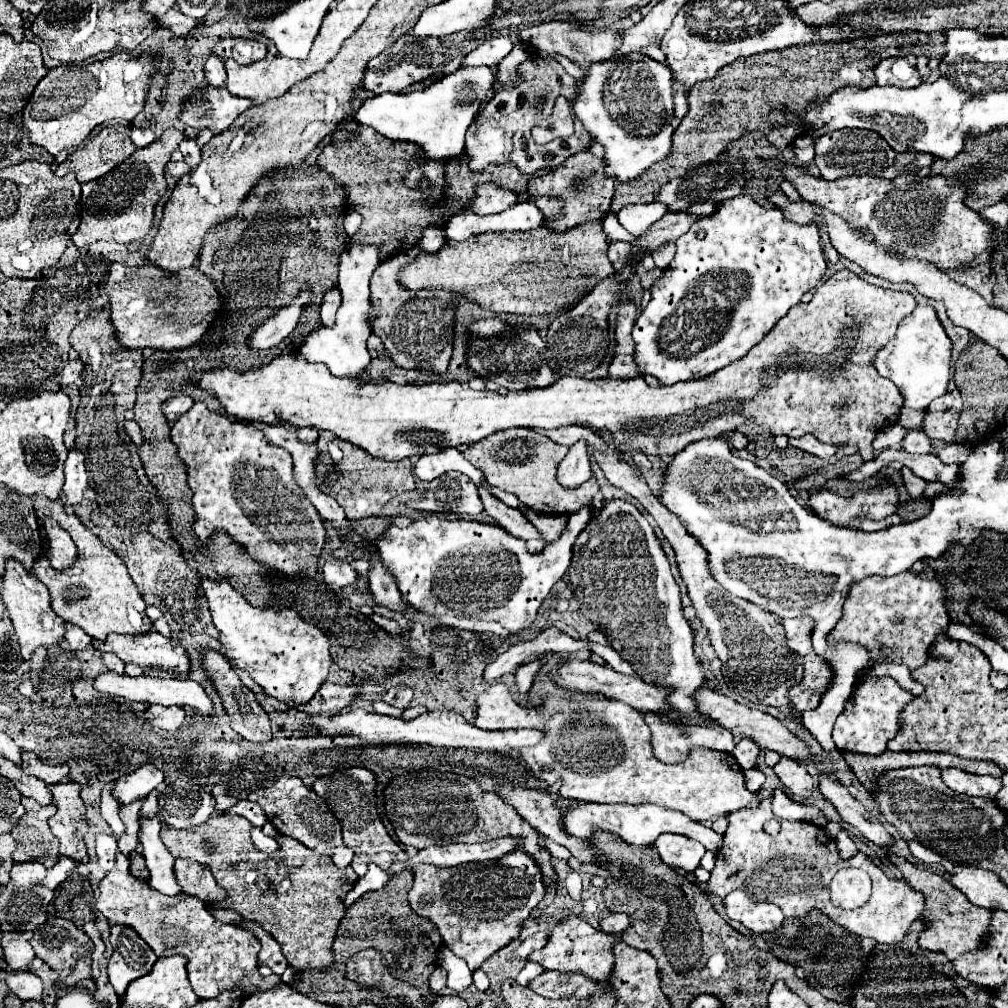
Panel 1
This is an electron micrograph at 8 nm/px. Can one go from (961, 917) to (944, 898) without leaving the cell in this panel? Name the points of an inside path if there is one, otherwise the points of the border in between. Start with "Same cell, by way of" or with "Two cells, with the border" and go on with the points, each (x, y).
Same cell, by way of (947, 920)

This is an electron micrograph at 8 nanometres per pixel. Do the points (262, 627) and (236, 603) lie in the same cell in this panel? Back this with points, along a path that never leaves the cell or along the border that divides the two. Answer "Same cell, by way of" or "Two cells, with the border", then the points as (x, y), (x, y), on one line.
Same cell, by way of (249, 618)

